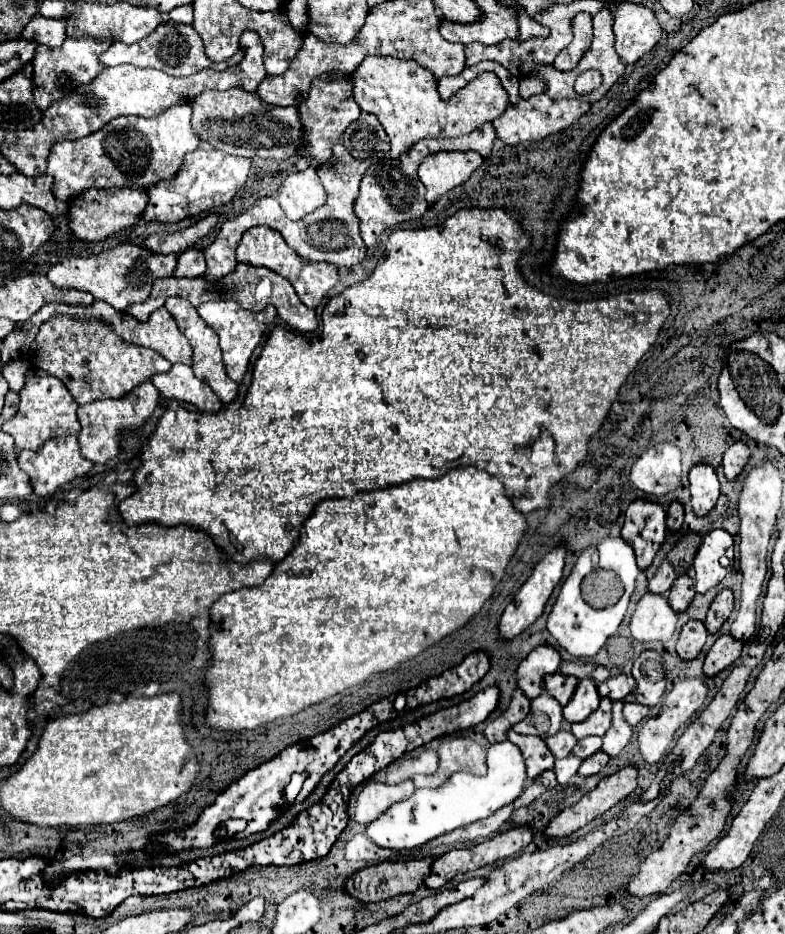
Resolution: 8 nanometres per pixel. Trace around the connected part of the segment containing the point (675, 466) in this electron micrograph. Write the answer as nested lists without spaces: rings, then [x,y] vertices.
[[[657,444],[633,464],[631,482],[645,494],[665,496],[681,484],[681,452],[675,444]]]

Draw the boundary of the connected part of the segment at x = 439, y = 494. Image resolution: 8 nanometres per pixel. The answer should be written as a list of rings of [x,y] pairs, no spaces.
[[[459,466],[449,470],[445,476],[435,480],[415,478],[397,486],[387,486],[371,492],[357,492],[351,498],[333,498],[323,500],[315,506],[315,512],[301,528],[301,538],[295,548],[285,556],[285,560],[277,562],[273,574],[261,584],[253,588],[243,588],[231,594],[221,596],[213,608],[211,618],[217,624],[211,636],[211,652],[213,662],[207,666],[207,684],[209,684],[209,710],[207,722],[217,730],[253,730],[261,724],[273,722],[281,716],[293,716],[311,704],[319,704],[351,686],[365,682],[373,674],[381,674],[397,668],[399,664],[415,658],[425,648],[435,646],[445,636],[453,634],[457,628],[463,628],[491,598],[495,586],[505,576],[505,568],[511,562],[521,536],[527,530],[525,514],[513,508],[511,498],[505,494],[503,484],[485,470],[477,466]]]

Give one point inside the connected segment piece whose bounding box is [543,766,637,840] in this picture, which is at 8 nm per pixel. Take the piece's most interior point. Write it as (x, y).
(611, 790)

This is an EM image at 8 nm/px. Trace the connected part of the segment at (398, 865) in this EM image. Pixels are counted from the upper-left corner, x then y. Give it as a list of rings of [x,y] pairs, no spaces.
[[[431,858],[409,862],[381,862],[355,872],[345,882],[345,894],[359,902],[381,902],[415,892],[431,870]]]

